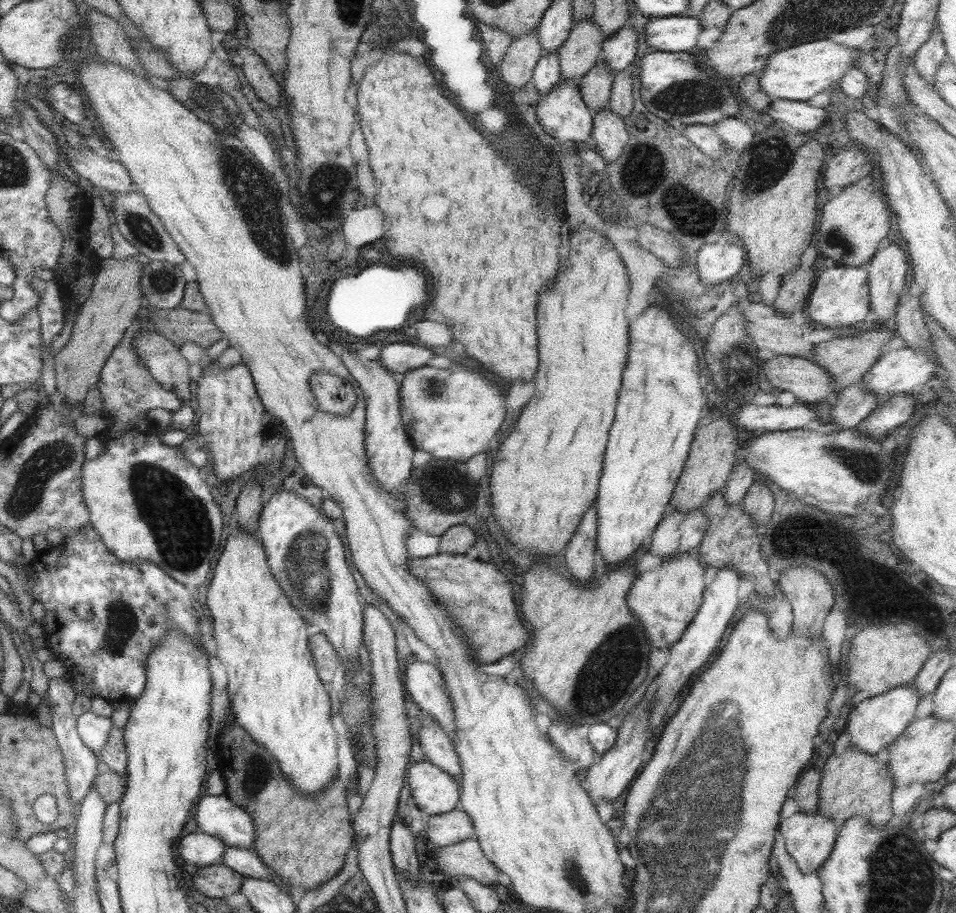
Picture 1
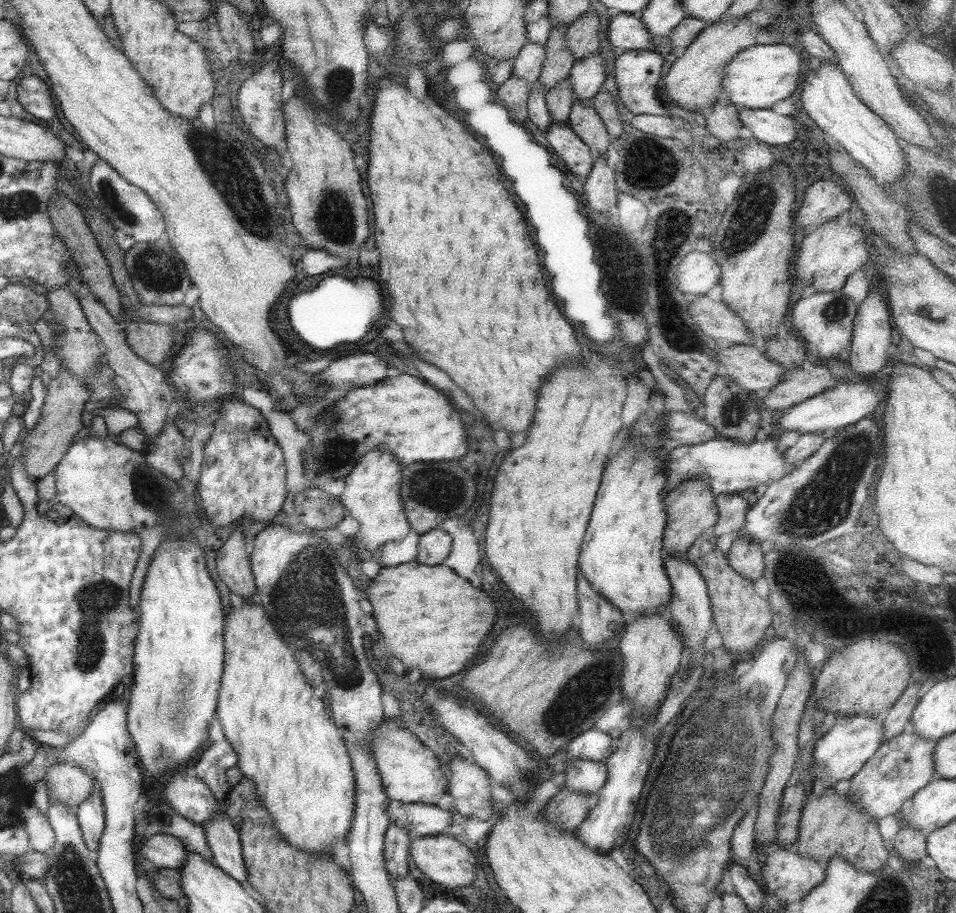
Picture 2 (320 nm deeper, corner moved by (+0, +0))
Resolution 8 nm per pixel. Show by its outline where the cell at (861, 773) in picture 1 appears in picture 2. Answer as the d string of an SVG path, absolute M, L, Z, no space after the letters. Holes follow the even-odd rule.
M827 788L820 797L811 795L809 799L807 796L793 847L801 858L814 860L823 871L830 859L838 856L861 872L873 872L886 863L888 843L879 836L876 821L860 812L858 806L848 802L844 796L837 795L832 788Z

